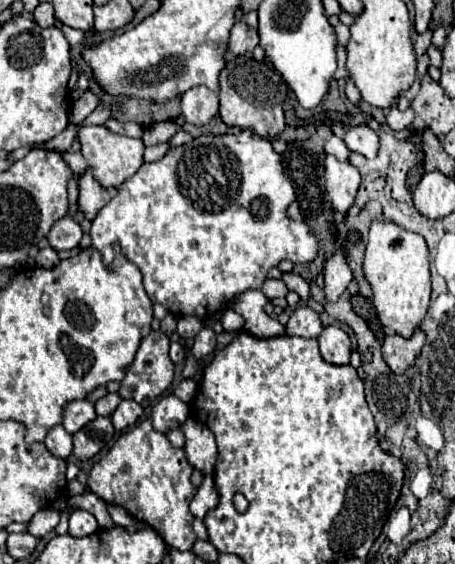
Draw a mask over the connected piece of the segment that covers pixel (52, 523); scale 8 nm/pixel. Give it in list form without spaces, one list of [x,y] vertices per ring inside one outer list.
[[[40,509],[28,523],[28,533],[34,537],[46,537],[48,533],[54,531],[54,527],[58,525],[60,515],[58,511],[50,511],[50,509]]]

